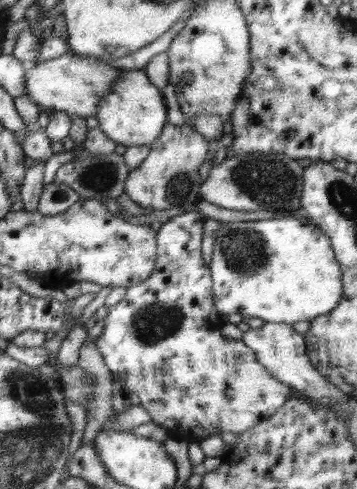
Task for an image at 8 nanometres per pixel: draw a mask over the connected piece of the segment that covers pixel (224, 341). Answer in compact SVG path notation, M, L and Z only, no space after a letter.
M193 207L190 211L173 216L167 223L163 223L161 229L156 232L157 258L155 258L155 270L143 282L129 286L123 299L109 308L107 317L104 320L103 332L99 338L95 339L97 349L101 352L105 365L112 374L112 381L121 384L125 390L141 399L139 403L148 411L151 421L164 427L170 436L183 437L189 442L203 439L209 433L211 435L221 435L225 431L237 434L245 431L267 418L267 416L273 415L275 410L278 410L293 395L291 386L280 382L267 369L264 369L263 365L255 357L255 352L250 347L247 347L242 340L234 340L221 334L224 321L219 312L217 312L217 308L215 308L210 266L205 264L203 256L201 256L205 221L210 221L210 218L199 213L197 207Z

